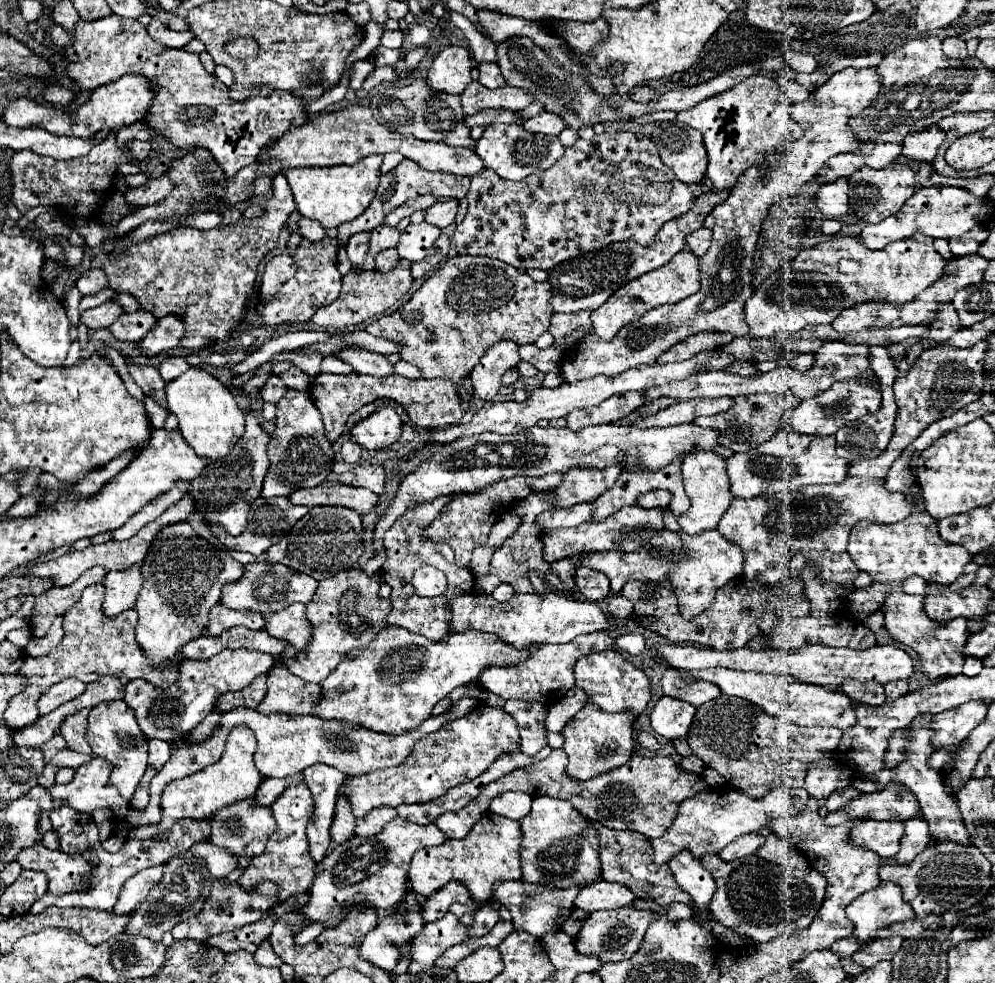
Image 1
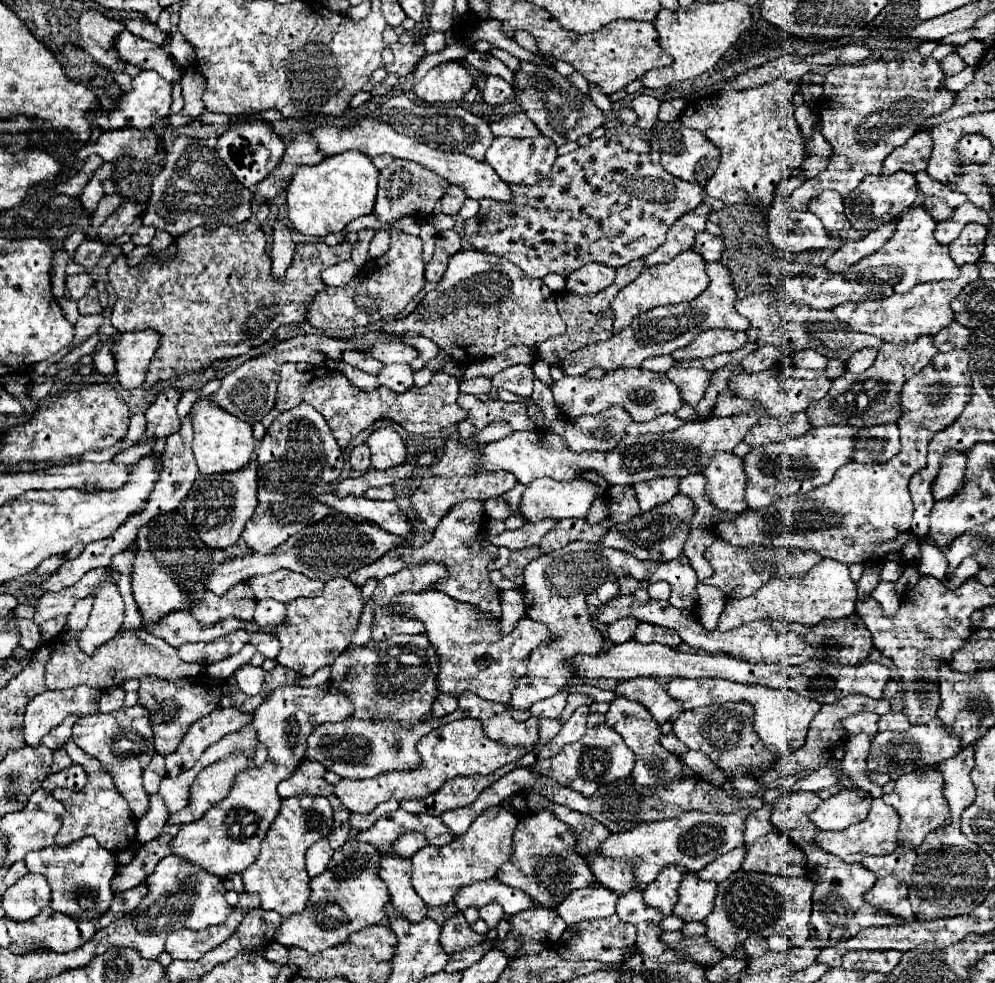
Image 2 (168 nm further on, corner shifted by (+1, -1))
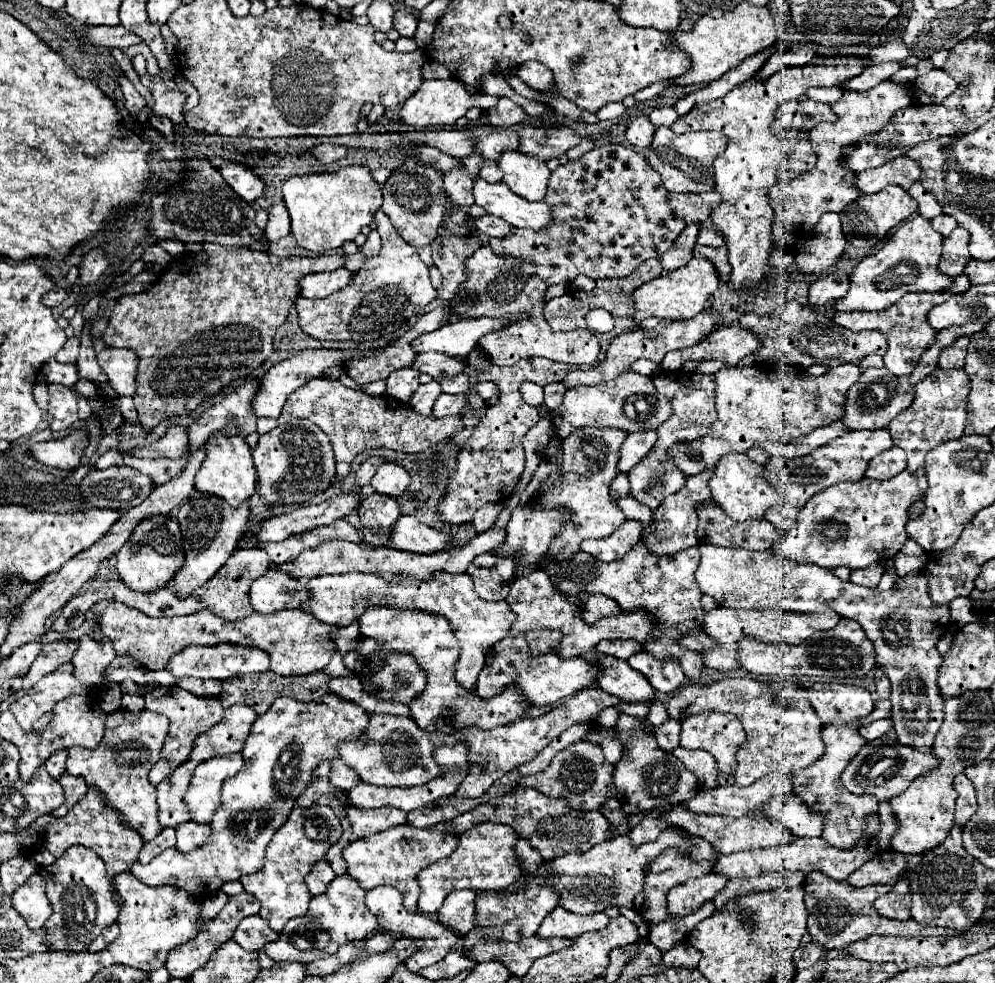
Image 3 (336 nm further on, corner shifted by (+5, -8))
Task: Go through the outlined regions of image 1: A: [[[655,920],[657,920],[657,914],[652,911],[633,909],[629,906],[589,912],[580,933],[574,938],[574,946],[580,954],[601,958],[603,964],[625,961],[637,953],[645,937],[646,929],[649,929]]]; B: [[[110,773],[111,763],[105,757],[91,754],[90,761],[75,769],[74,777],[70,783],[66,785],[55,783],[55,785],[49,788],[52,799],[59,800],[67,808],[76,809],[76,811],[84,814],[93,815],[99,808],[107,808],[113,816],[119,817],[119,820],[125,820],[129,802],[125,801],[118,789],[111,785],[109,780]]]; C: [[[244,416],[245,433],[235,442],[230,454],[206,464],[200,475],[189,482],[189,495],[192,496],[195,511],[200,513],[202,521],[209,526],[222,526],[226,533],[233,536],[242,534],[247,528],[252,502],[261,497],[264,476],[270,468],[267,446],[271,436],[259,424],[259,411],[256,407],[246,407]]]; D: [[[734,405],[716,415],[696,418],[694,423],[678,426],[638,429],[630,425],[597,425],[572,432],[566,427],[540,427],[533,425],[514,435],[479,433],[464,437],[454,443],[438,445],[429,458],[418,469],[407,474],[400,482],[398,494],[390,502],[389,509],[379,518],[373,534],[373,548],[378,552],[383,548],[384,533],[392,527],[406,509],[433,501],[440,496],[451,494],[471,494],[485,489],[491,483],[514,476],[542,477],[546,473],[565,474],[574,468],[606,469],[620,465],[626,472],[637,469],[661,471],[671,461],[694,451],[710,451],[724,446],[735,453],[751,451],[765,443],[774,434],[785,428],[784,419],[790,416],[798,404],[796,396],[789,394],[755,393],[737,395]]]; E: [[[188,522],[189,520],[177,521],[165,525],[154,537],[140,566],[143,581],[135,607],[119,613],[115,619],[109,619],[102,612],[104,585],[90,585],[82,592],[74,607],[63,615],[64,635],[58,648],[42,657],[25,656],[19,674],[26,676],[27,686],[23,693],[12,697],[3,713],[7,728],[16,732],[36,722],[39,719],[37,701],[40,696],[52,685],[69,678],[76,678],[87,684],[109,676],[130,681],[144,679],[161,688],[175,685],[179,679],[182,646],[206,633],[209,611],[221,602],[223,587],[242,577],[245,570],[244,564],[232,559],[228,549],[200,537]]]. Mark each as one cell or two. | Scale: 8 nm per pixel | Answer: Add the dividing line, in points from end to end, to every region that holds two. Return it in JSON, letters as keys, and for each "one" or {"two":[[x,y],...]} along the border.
{"A":"one","B":"one","C":"one","D":{"two":[[694,423],[716,430],[719,434],[717,439],[721,445]]},"E":{"two":[[133,607],[138,616],[135,640],[146,657],[153,664],[158,664],[179,655]]}}

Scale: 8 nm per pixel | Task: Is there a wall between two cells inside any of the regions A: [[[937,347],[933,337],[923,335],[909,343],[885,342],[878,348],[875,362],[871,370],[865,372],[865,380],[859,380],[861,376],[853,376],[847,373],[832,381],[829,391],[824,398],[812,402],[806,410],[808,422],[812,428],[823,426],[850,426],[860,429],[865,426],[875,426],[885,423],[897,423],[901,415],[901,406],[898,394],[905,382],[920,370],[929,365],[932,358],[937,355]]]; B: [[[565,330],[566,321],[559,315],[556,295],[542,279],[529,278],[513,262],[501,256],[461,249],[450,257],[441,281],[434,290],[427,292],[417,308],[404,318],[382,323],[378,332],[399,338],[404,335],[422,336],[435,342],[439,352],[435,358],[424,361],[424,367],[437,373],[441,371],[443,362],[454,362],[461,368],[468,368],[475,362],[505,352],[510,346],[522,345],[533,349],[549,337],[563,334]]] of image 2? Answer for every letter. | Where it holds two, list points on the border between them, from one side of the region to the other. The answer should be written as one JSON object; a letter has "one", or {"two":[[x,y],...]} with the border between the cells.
{"A":"one","B":"one"}

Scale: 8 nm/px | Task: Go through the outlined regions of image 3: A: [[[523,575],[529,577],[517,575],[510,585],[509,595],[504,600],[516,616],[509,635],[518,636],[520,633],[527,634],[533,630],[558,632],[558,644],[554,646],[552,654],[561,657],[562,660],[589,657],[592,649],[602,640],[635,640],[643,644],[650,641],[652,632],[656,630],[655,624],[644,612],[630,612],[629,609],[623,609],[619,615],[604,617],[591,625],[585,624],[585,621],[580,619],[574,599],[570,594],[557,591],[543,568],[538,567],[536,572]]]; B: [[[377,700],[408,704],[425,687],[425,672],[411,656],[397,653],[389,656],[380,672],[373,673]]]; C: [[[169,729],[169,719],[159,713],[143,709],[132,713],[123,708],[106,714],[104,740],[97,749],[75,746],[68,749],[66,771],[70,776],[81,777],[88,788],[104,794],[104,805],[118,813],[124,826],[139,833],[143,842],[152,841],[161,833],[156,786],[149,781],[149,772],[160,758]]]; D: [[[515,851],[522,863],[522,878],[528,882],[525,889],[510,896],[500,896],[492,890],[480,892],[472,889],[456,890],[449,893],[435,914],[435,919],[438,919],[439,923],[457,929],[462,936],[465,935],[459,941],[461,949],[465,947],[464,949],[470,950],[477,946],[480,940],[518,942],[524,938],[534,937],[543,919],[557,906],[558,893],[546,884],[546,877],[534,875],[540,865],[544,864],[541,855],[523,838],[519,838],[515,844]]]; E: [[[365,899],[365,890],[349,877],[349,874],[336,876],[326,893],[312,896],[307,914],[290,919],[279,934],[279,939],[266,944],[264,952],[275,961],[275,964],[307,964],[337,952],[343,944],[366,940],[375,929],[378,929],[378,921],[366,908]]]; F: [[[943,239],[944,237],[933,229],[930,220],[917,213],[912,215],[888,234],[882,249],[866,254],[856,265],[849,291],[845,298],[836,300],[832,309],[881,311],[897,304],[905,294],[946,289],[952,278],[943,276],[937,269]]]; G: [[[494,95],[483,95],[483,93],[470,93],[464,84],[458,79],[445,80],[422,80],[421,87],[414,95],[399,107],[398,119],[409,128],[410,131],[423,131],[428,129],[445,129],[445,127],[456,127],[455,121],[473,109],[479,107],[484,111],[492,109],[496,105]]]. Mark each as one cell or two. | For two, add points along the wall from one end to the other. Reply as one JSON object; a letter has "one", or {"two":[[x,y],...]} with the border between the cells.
{"A":"one","B":"one","C":"one","D":{"two":[[476,892],[475,924],[465,935]]},"E":"one","F":"one","G":"one"}

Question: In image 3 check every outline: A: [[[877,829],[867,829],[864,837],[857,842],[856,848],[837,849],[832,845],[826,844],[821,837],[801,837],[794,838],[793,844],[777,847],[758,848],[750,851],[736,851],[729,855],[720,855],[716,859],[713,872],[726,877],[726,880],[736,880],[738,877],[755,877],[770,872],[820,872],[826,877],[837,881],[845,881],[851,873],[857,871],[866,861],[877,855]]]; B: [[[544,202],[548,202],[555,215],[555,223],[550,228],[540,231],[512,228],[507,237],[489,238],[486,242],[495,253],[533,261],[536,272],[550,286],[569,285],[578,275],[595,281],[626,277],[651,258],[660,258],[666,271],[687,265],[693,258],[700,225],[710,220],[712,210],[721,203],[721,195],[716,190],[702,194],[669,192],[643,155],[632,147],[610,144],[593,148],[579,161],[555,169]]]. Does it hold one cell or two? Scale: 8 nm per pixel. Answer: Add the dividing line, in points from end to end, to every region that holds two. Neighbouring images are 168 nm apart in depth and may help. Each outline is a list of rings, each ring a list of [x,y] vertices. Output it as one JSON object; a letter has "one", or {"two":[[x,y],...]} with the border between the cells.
{"A":"one","B":{"two":[[699,225],[697,223],[690,223],[676,237],[660,258]]}}

